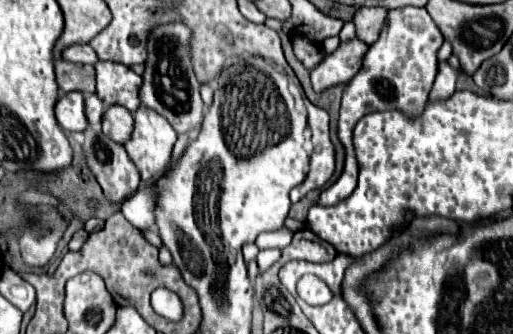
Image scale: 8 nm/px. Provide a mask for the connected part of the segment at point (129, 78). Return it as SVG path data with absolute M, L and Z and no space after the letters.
M98 62L96 66L96 94L98 98L106 104L106 106L124 106L126 110L130 110L132 114L136 114L138 106L140 106L140 86L142 86L142 76L138 76L132 68L118 64L118 62Z

